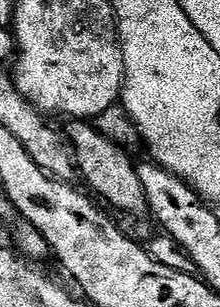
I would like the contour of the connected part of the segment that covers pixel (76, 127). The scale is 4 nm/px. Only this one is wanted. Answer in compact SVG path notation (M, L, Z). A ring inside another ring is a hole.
M74 119L67 125L70 126L64 129L64 133L72 146L72 160L77 172L80 177L86 180L87 187L85 186L85 188L95 198L103 197L112 208L119 209L122 213L143 212L145 214L148 206L144 195L144 187L138 178L135 162L130 162L130 157L126 154L129 152L109 141L89 120Z

